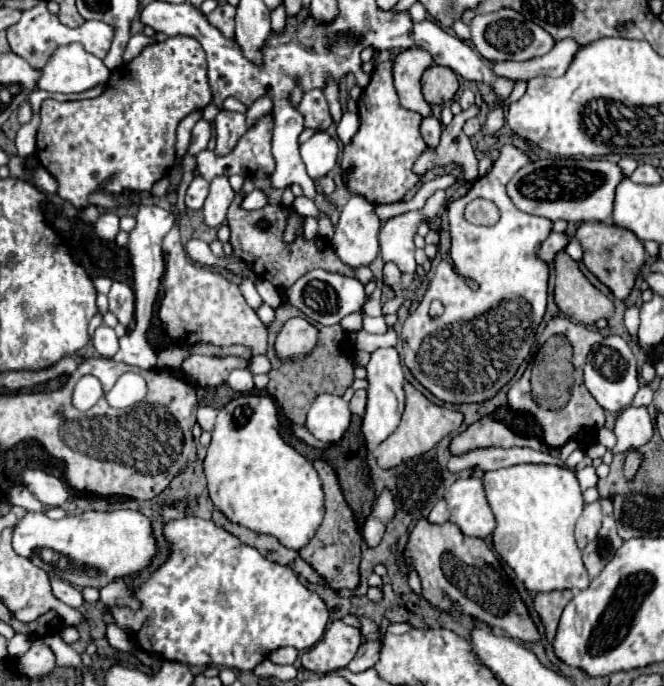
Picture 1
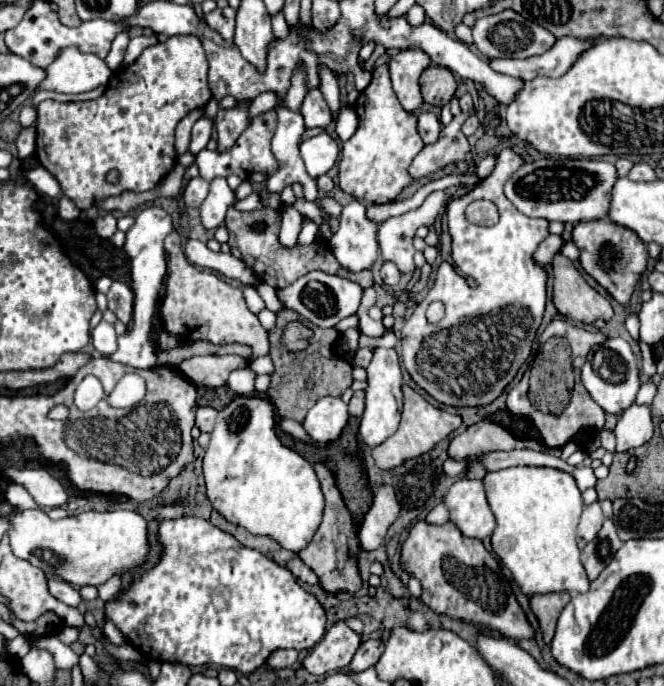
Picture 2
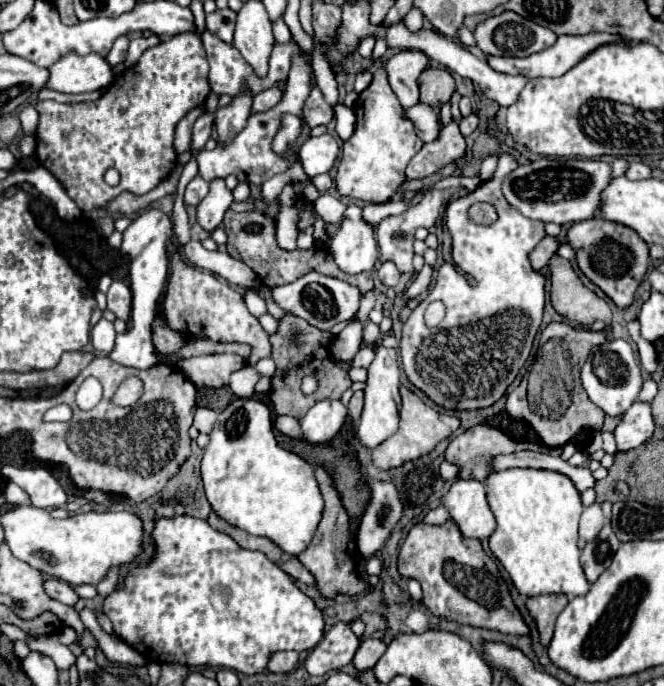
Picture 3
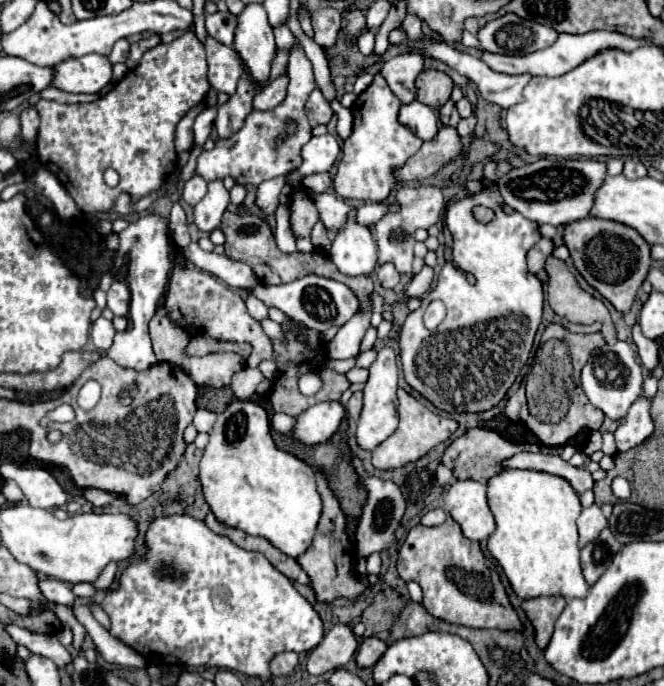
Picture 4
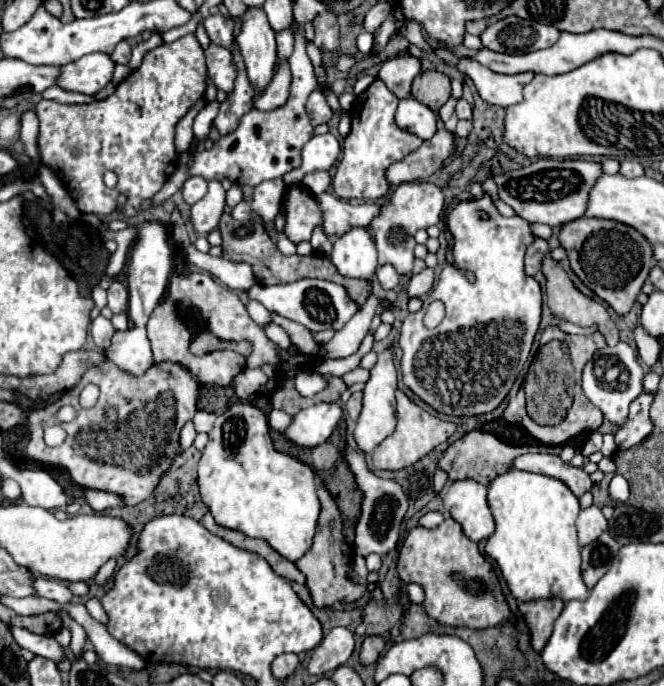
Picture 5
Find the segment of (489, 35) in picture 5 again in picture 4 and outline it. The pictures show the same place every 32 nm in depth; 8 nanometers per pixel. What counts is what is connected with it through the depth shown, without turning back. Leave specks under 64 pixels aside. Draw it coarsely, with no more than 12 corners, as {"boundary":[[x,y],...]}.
{"boundary":[[506,14],[478,32],[480,48],[530,54],[552,46],[550,26]]}

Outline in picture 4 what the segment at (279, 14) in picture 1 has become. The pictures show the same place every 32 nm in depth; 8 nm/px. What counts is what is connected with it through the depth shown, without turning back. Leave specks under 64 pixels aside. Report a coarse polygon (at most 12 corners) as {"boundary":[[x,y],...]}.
{"boundary":[[286,26],[276,28],[276,44],[290,50],[296,44],[294,34]]}

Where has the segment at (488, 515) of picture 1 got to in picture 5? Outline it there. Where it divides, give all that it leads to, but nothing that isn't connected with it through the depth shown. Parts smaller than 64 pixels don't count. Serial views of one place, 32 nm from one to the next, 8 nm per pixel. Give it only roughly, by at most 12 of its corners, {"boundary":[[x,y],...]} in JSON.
{"boundary":[[456,480],[442,494],[444,510],[474,540],[494,532],[486,486]]}

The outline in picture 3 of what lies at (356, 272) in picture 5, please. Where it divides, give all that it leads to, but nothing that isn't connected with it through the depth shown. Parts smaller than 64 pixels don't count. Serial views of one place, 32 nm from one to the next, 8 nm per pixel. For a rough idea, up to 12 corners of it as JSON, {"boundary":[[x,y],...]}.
{"boundary":[[348,206],[328,248],[346,274],[378,260],[374,228]]}

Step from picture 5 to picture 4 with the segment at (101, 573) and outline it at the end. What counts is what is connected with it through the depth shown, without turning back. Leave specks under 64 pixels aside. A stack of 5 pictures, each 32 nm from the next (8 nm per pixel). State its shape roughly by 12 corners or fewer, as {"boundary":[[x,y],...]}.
{"boundary":[[110,562],[104,566],[102,574],[94,582],[98,590],[114,582],[116,564]]}

